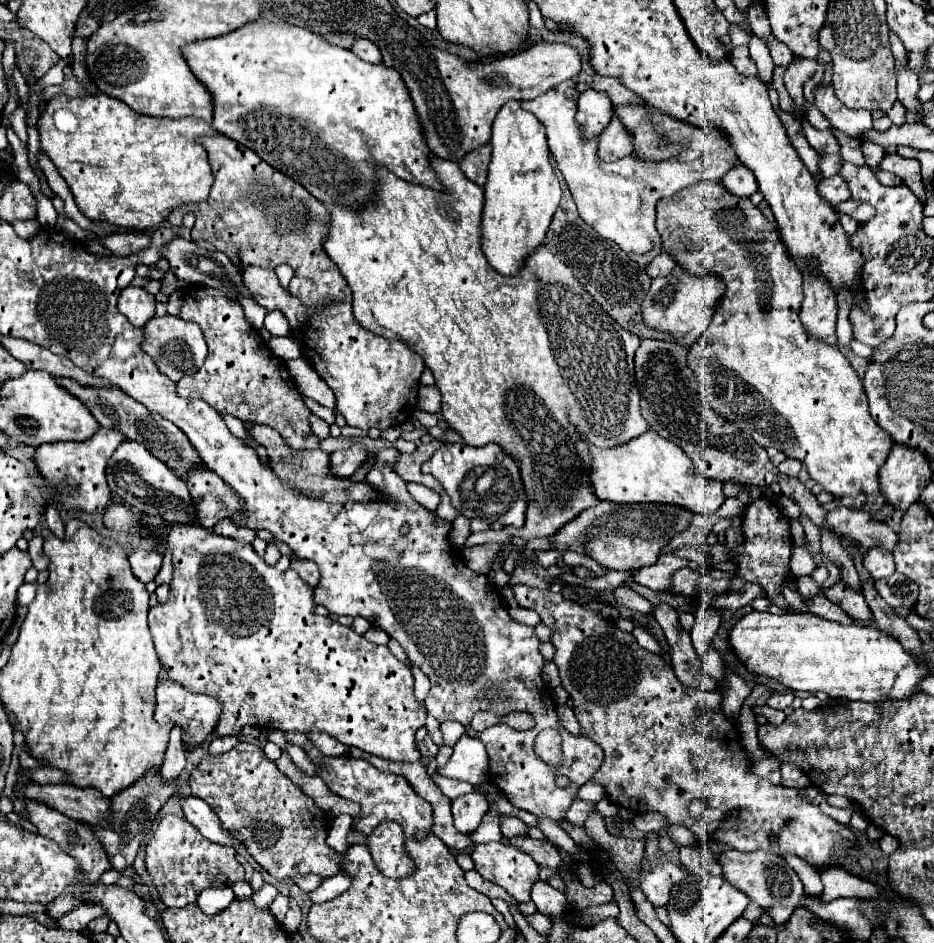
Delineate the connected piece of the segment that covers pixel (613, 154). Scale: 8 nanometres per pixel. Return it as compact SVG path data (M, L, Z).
M613 114L613 120L601 132L599 138L599 158L605 162L613 162L631 152L633 152L633 134L629 134L629 130L625 130L625 124L617 120L617 114Z

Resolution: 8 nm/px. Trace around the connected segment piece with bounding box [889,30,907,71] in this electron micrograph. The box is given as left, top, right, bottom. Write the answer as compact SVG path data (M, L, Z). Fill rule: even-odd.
M891 30L889 36L891 50L895 57L895 71L903 69L907 64L907 51L898 36Z

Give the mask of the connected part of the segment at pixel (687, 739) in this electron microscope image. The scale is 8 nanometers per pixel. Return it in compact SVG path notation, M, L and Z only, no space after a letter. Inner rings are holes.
M517 584L513 586L513 592L517 604L521 608L535 610L541 616L541 622L549 624L553 632L551 642L557 648L553 662L559 668L563 688L575 702L573 712L581 724L583 734L597 742L605 752L605 760L601 768L593 774L593 780L607 790L607 798L613 804L625 806L635 814L661 812L667 816L669 824L683 822L689 830L697 834L697 840L701 844L727 842L743 852L767 850L779 856L793 852L813 866L827 866L833 860L843 862L847 858L847 852L841 852L837 844L843 840L853 842L853 830L825 816L817 806L801 798L797 788L773 784L749 772L751 762L741 750L739 732L735 730L735 724L721 714L719 690L703 692L683 686L673 674L671 666L667 666L657 654L639 648L633 634L621 632L613 624L613 620L601 618L599 612L585 610L581 604L565 600L561 594L555 594L551 590ZM693 798L707 800L705 816L699 820L687 814L687 806ZM771 830L779 836L777 846L769 844Z

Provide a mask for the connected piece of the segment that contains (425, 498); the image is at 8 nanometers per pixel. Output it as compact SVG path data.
M408 482L407 490L409 490L409 494L411 494L421 506L425 506L427 510L435 510L435 508L437 508L437 504L439 504L439 494L433 492L431 488L427 488L427 486L423 486L423 484Z

